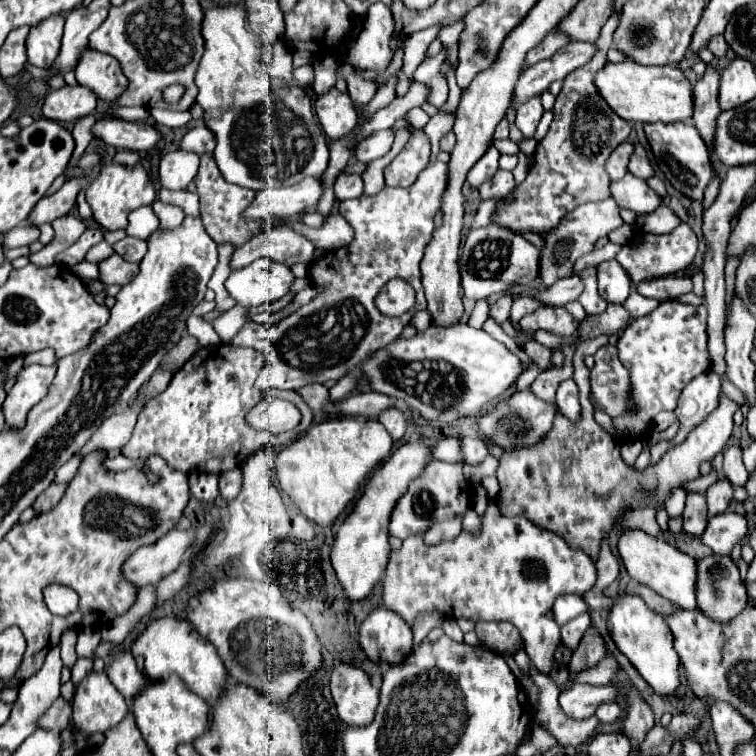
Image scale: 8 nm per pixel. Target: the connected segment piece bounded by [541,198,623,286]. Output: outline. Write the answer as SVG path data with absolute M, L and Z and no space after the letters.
M607 198L603 202L589 202L589 204L583 204L583 206L575 208L573 212L569 212L563 218L561 226L545 236L547 246L541 250L541 278L543 278L543 284L551 286L555 280L571 276L573 262L577 258L581 258L583 254L587 254L593 248L597 238L607 236L611 230L617 230L621 224L623 224L623 220L619 216L619 206L611 198Z

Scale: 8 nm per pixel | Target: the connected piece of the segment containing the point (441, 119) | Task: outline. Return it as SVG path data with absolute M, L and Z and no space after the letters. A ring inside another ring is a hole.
M437 112L425 126L427 136L431 138L431 148L433 148L433 158L439 152L439 140L443 134L451 132L455 124L455 112Z

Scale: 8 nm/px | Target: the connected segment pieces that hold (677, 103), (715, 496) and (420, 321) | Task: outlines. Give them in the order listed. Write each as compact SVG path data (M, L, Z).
M635 60L621 64L607 62L595 74L595 86L611 110L627 122L677 122L693 114L691 84L677 66L641 66Z
M721 478L719 482L715 482L713 486L707 488L705 498L707 498L709 516L723 514L729 508L731 500L733 500L733 486L731 486L731 482L725 480L725 478Z
M421 310L417 312L417 316L411 320L411 326L415 326L415 330L419 332L425 332L429 326L431 326L431 316L427 310Z

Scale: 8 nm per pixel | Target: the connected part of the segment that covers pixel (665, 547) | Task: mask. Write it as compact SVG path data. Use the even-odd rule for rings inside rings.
M627 528L617 542L617 550L623 560L623 566L627 568L629 576L635 582L653 588L657 594L679 604L683 610L697 608L697 602L695 602L695 558L673 548L661 536L651 536L641 528Z

